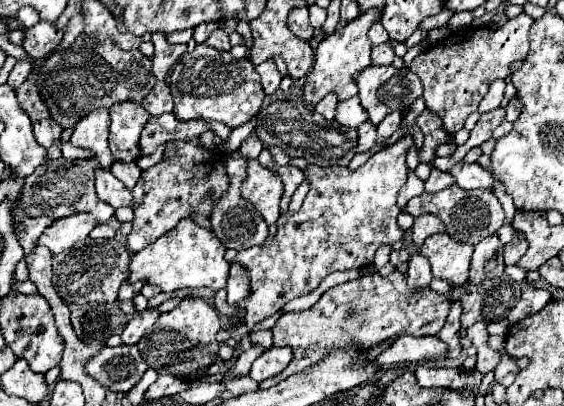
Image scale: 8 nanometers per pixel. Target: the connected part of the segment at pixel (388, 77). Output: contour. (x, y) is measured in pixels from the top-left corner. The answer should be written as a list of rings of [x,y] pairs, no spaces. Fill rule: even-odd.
[[[367,66],[359,76],[357,76],[357,86],[359,86],[359,100],[365,112],[369,114],[371,124],[379,124],[387,114],[391,112],[407,112],[407,108],[423,94],[423,86],[419,76],[415,76],[409,68],[393,68],[393,66]]]

